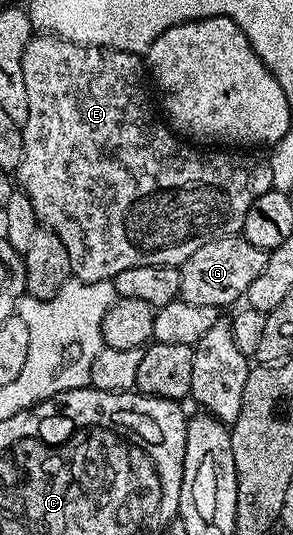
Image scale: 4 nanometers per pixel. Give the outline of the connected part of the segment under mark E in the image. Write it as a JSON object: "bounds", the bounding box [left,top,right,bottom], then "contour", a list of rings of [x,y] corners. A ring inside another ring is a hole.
{"bounds":[18,35,274,281],"contour":[[[33,35],[26,43],[26,51],[22,55],[22,79],[26,79],[26,99],[30,103],[30,111],[26,123],[22,126],[24,150],[18,170],[18,185],[28,196],[30,203],[34,203],[34,211],[41,226],[52,229],[54,235],[62,239],[66,247],[66,255],[70,255],[72,277],[77,281],[112,281],[119,273],[130,267],[146,267],[147,265],[179,267],[184,264],[185,259],[194,255],[194,251],[198,251],[198,247],[219,237],[239,234],[244,228],[246,211],[250,211],[250,203],[254,203],[258,195],[266,195],[266,191],[273,189],[274,169],[269,162],[268,166],[266,162],[259,161],[256,157],[247,157],[244,154],[247,152],[244,151],[199,153],[198,150],[183,145],[188,143],[181,140],[162,120],[154,104],[149,82],[146,80],[145,62],[135,53],[124,53],[121,49],[110,49],[98,45],[77,45],[75,41],[67,41],[64,37],[55,35]]]}

